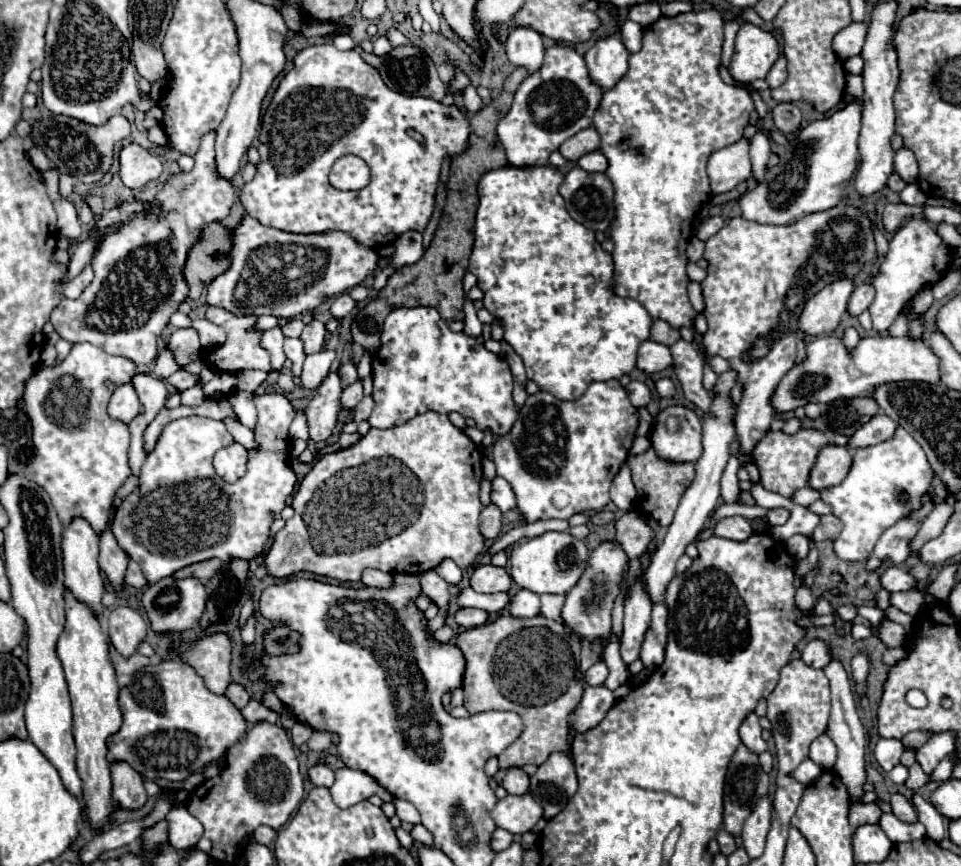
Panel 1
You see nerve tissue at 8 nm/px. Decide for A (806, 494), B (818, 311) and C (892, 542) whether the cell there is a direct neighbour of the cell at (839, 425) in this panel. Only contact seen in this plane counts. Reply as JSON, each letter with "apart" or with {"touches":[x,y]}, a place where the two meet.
{"A":"apart","B":"apart","C":"apart"}

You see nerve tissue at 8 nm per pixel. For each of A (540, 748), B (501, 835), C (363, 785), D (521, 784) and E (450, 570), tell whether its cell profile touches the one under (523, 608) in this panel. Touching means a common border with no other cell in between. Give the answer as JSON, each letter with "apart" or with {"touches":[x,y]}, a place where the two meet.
{"A":{"touches":[523,617]},"B":"apart","C":"apart","D":"apart","E":"apart"}

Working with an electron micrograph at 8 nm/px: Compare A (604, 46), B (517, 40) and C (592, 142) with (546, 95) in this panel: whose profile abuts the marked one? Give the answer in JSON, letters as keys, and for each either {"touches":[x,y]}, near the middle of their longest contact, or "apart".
{"A":{"touches":[590,77]},"B":{"touches":[541,65]},"C":{"touches":[572,135]}}

